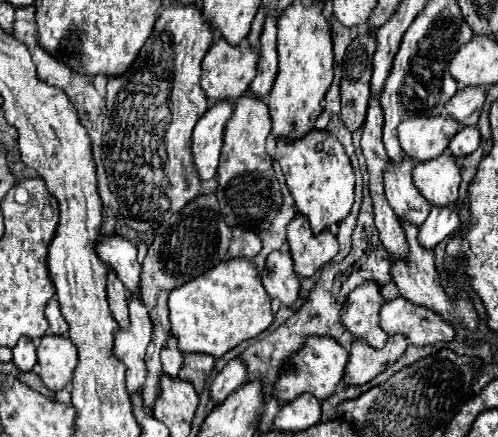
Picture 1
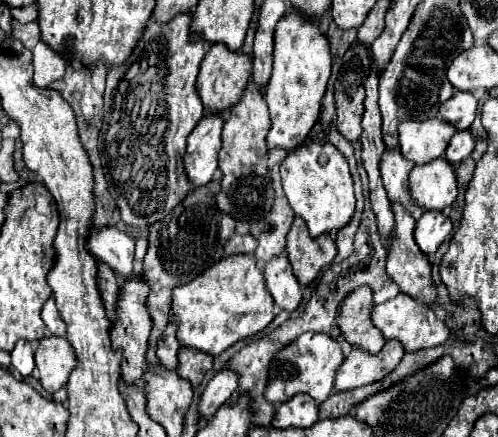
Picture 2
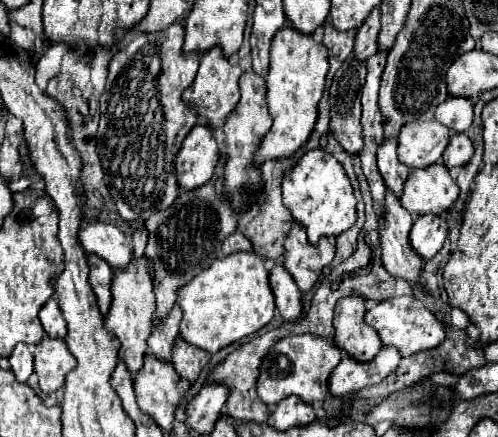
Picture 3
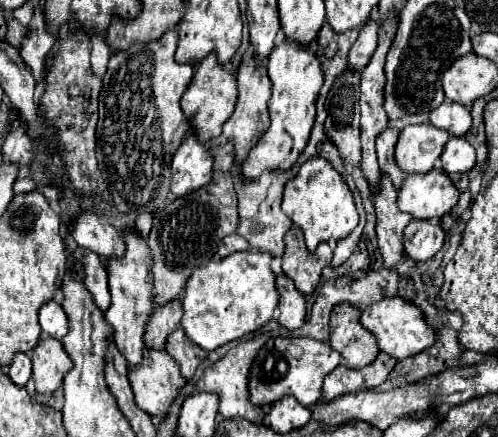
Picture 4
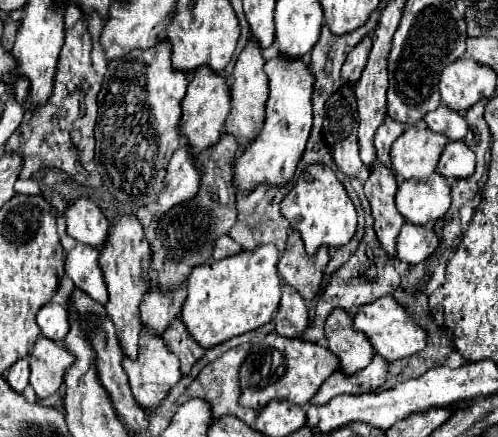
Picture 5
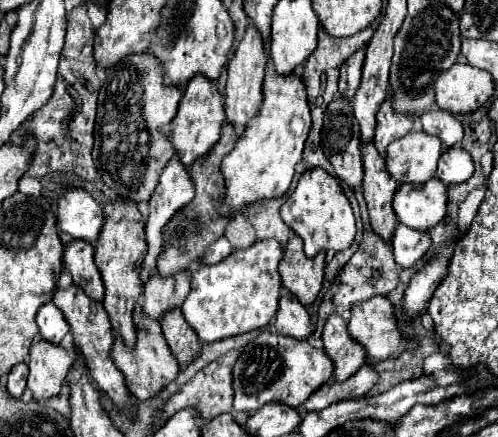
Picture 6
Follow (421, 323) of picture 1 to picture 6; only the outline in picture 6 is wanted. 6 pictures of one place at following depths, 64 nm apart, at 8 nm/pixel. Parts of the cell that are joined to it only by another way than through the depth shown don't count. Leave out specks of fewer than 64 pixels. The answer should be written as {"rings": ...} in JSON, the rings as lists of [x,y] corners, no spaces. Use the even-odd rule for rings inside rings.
{"rings":[[[374,296],[366,302],[352,304],[350,320],[348,320],[348,334],[364,346],[366,356],[376,360],[386,360],[390,356],[398,356],[404,348],[412,348],[414,340],[404,340],[402,332],[396,326],[396,320],[392,318],[392,304],[386,296]]]}

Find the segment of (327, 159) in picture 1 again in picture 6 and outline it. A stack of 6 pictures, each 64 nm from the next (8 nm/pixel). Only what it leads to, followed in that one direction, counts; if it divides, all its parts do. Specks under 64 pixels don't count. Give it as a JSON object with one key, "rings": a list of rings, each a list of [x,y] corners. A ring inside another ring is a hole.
{"rings":[[[322,168],[304,172],[300,176],[296,190],[282,204],[280,216],[304,240],[304,254],[310,258],[322,250],[342,252],[354,242],[354,236],[356,236],[356,220],[354,220],[350,202],[346,200],[338,182]]]}

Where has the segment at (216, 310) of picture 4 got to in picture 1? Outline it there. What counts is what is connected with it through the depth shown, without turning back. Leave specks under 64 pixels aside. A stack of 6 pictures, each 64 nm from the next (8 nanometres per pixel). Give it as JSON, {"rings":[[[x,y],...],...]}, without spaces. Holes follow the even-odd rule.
{"rings":[[[230,258],[210,268],[202,276],[170,292],[172,334],[178,338],[184,354],[202,352],[220,358],[230,348],[264,332],[272,320],[270,296],[264,290],[254,262],[246,258]]]}

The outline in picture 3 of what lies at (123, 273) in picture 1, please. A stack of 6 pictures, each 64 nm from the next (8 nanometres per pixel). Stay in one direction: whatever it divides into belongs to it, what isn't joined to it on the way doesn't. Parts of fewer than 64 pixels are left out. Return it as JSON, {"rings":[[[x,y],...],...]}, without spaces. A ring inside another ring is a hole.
{"rings":[[[100,220],[84,222],[78,232],[78,240],[84,252],[98,254],[112,268],[124,268],[132,258],[130,238],[116,226],[104,224]]]}

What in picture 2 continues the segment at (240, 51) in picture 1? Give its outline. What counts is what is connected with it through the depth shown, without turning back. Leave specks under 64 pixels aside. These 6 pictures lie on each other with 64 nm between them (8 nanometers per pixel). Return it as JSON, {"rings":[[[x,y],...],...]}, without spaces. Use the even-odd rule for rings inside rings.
{"rings":[[[212,44],[208,48],[204,60],[200,62],[200,72],[198,72],[198,80],[196,80],[196,88],[198,88],[200,100],[204,104],[204,110],[210,110],[212,114],[220,114],[240,102],[242,92],[252,76],[250,62],[252,62],[250,56],[246,56],[242,52],[230,52],[224,44]],[[206,114],[188,136],[186,154],[182,160],[184,160],[184,172],[188,176],[188,182],[194,188],[208,184],[218,168],[222,124],[224,122],[220,116]]]}

